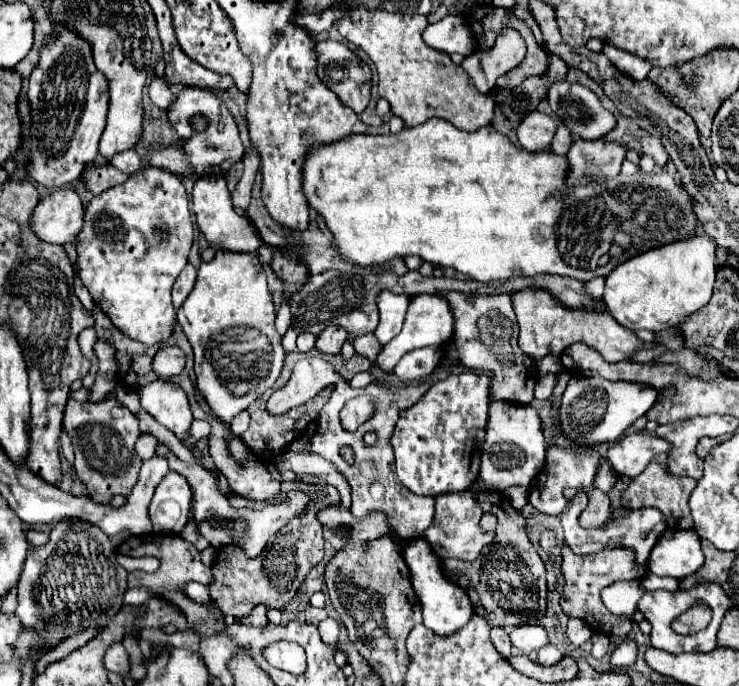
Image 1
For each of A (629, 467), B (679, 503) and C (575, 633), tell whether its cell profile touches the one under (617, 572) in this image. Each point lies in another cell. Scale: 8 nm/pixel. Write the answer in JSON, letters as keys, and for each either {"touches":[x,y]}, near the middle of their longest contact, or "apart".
{"A":"apart","B":"apart","C":{"touches":[584,621]}}

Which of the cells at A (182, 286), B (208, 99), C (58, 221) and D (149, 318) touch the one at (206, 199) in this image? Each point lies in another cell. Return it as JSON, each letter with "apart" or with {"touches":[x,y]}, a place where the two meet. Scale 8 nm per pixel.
{"A":"apart","B":{"touches":[210,175]},"C":"apart","D":{"touches":[195,223]}}

